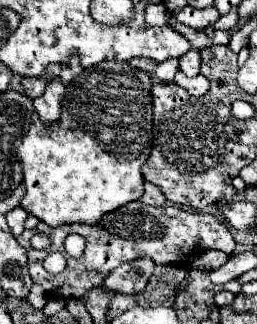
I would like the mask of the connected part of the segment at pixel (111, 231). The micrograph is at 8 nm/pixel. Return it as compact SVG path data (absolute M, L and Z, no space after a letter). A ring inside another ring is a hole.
M130 202L110 214L106 214L98 224L94 226L88 226L88 224L70 224L70 226L60 226L60 228L50 228L48 224L40 222L34 230L24 230L18 238L20 246L26 250L26 256L28 256L28 272L30 272L30 278L32 282L40 284L48 296L54 296L54 298L82 298L86 292L90 292L92 288L98 288L104 284L106 276L118 268L122 262L132 262L140 256L150 256L156 264L180 264L180 260L184 260L188 254L194 254L194 252L200 252L200 250L222 250L226 254L232 254L234 252L234 238L232 238L232 232L228 230L226 224L222 224L216 216L212 214L192 214L192 212L186 212L182 208L174 208L174 206L146 206L146 204L140 204L140 202ZM36 234L48 234L50 238L50 246L44 248L44 250L34 250L30 246L30 238L36 236ZM68 234L80 234L86 238L86 248L84 248L84 254L76 260L68 260L68 266L64 272L60 274L48 274L42 266L42 260L46 256L46 252L62 252L66 254L64 250L64 240Z

